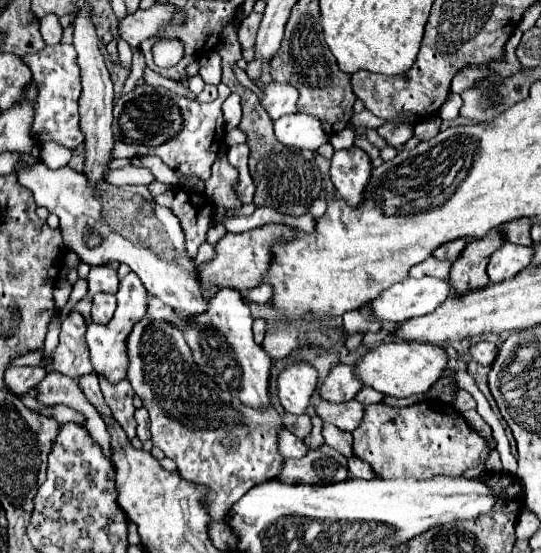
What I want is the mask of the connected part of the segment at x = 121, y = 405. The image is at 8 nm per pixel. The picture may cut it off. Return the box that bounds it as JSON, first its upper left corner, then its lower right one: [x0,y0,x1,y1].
[101,379,135,439]

